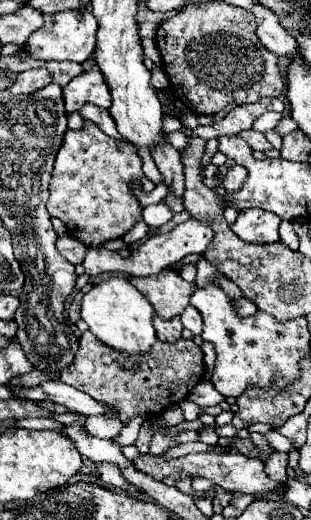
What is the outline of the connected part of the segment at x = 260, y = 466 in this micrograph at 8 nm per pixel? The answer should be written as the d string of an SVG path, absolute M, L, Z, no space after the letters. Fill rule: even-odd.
M147 453L147 455L137 457L133 463L139 471L149 473L157 481L161 481L165 475L169 475L173 479L179 479L183 475L193 475L193 477L207 477L231 493L261 495L261 493L273 493L275 489L279 489L279 483L273 481L265 473L265 463L261 459L245 457L241 453L191 453L191 455L185 455L181 459L173 459L173 461L167 461L161 455L149 455Z

